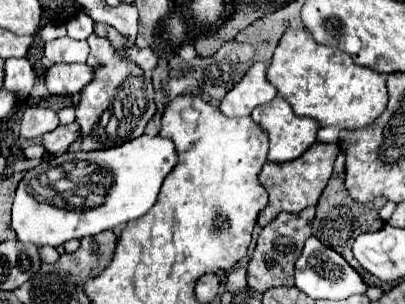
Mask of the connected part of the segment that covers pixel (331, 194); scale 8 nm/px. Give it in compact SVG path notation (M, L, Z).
M335 173L331 179L329 179L329 185L325 187L319 203L317 203L317 215L315 215L315 221L313 221L313 235L325 243L327 247L335 249L337 253L341 253L349 265L353 265L357 271L359 271L359 265L357 265L357 259L353 257L351 253L351 245L353 245L353 237L361 235L361 233L367 233L367 231L377 231L385 225L385 221L381 221L379 217L379 211L381 207L387 203L385 197L379 197L377 201L371 201L371 203L357 203L355 199L349 197L345 185L345 173Z

